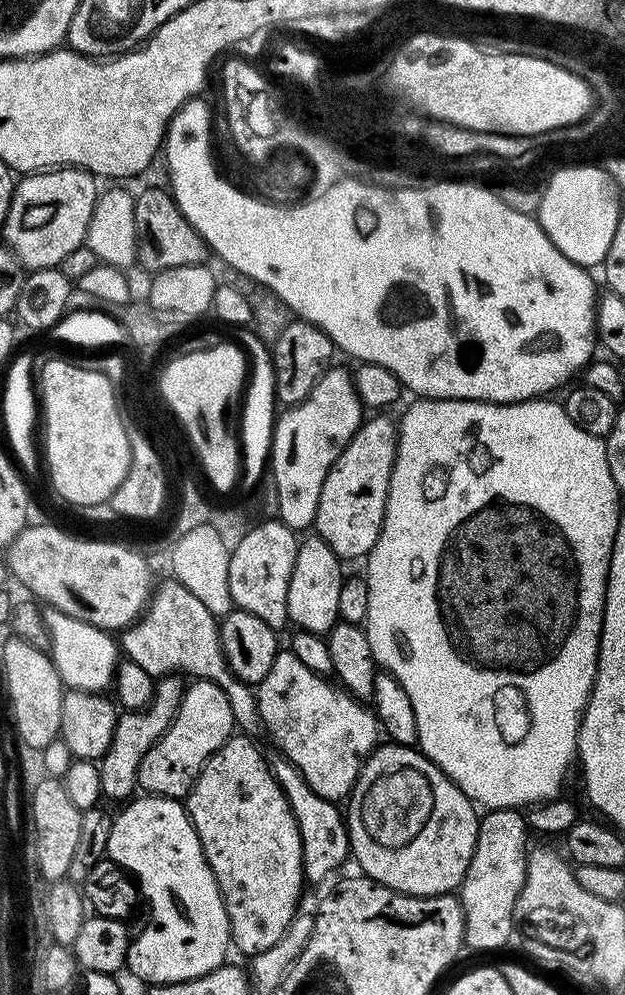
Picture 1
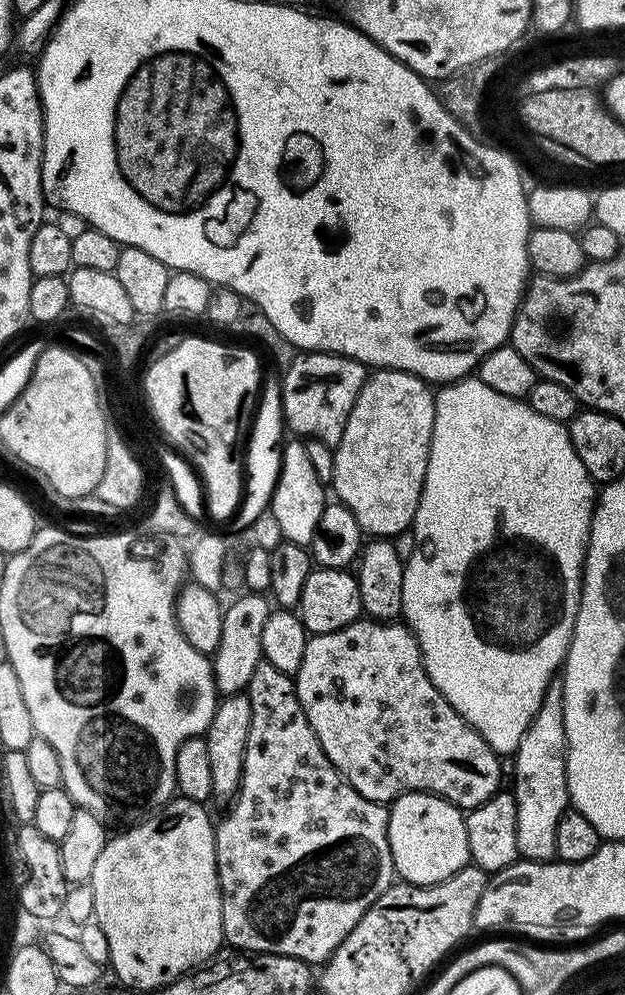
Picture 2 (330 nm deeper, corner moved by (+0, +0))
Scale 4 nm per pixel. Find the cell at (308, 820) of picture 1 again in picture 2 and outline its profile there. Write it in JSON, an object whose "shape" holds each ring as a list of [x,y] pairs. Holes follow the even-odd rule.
{"shape":[[[261,662],[254,670],[254,678],[250,678],[246,695],[250,698],[252,717],[250,718],[250,734],[246,738],[240,790],[231,801],[232,809],[215,825],[216,872],[220,875],[224,939],[231,947],[238,948],[241,952],[278,954],[298,958],[309,966],[320,966],[332,957],[336,947],[346,938],[346,934],[350,934],[350,930],[358,926],[362,914],[366,914],[366,910],[370,910],[372,903],[394,883],[394,869],[388,841],[388,808],[383,804],[375,804],[362,798],[362,794],[358,794],[358,790],[354,790],[354,786],[347,784],[338,774],[330,758],[326,758],[302,710],[302,702],[298,702],[296,681],[289,673]]]}

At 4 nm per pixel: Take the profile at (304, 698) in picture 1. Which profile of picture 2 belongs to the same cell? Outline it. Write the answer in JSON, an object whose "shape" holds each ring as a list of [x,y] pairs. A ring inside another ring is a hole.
{"shape":[[[361,618],[337,632],[321,636],[309,635],[306,642],[306,654],[302,654],[302,666],[294,673],[294,679],[298,702],[302,702],[302,710],[326,754],[326,758],[330,758],[330,762],[338,770],[338,774],[347,784],[354,786],[354,790],[358,790],[358,794],[362,794],[362,798],[375,804],[388,806],[403,792],[433,792],[434,795],[444,797],[461,810],[471,810],[482,806],[482,802],[486,802],[494,793],[501,791],[501,757],[485,742],[482,734],[478,734],[478,730],[474,730],[474,726],[470,726],[470,722],[466,722],[466,718],[462,718],[462,714],[458,714],[458,710],[454,710],[454,706],[450,706],[450,702],[446,702],[444,695],[434,686],[434,682],[424,669],[424,655],[420,653],[420,643],[416,641],[416,634],[408,627],[407,623],[381,622],[375,618]]]}

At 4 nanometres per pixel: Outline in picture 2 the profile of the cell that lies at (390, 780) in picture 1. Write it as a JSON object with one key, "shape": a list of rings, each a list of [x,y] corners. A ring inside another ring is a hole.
{"shape":[[[403,792],[388,808],[388,841],[395,875],[405,884],[437,884],[470,860],[465,813],[433,792]]]}

